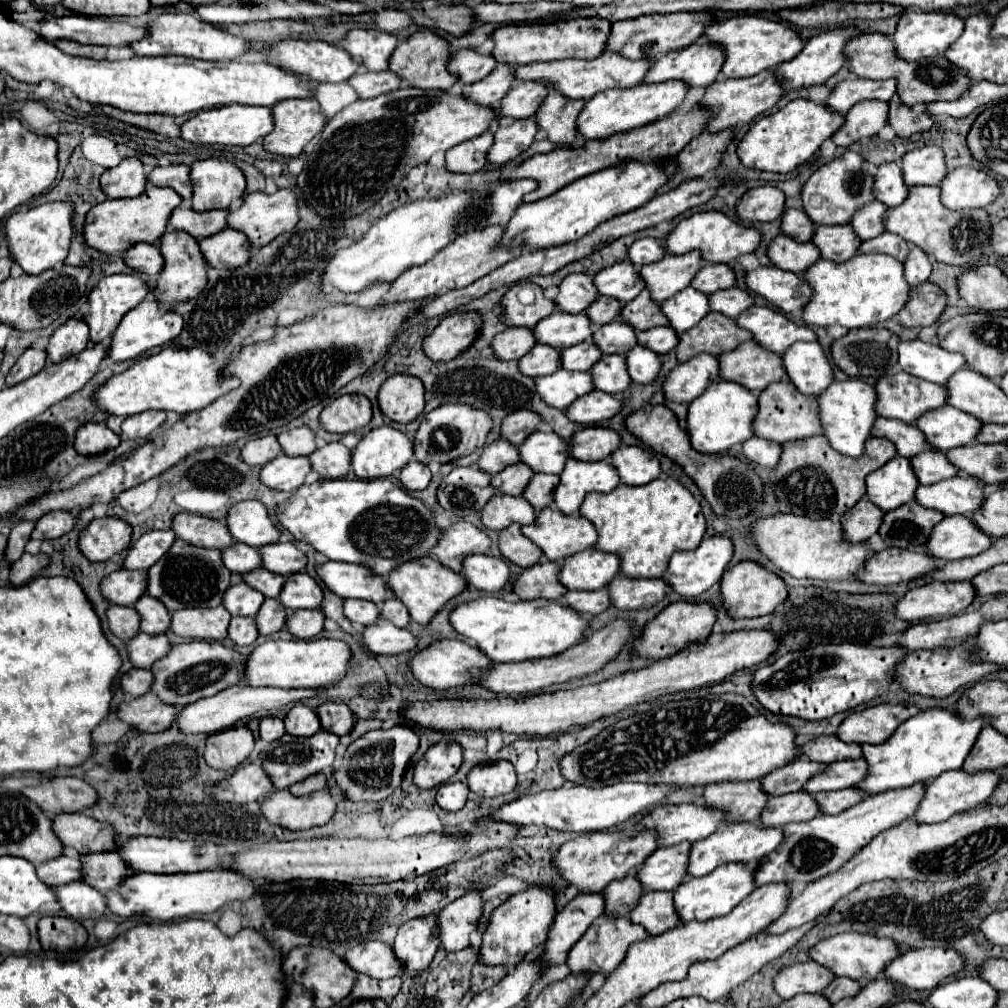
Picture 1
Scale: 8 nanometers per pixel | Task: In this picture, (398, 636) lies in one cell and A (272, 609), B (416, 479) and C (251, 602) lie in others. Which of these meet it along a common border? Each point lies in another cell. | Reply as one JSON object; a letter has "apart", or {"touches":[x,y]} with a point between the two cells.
{"A":"apart","B":"apart","C":"apart"}

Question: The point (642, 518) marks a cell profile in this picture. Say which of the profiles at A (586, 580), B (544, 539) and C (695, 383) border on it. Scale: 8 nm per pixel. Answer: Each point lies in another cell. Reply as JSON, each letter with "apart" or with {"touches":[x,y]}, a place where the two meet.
{"A":{"touches":[610,553]},"B":{"touches":[593,525]},"C":"apart"}

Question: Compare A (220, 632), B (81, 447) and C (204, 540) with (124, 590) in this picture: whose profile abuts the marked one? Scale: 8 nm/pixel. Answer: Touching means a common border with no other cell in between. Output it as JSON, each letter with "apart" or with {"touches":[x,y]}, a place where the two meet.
{"A":"apart","B":"apart","C":"apart"}

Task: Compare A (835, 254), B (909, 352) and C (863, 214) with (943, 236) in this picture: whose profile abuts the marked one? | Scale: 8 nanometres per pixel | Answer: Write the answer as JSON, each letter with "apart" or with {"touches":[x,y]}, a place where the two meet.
{"A":"apart","B":"apart","C":{"touches":[882,220]}}

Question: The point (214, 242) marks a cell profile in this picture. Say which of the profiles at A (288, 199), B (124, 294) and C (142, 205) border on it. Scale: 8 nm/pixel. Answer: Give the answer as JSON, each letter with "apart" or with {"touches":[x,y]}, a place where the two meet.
{"A":{"touches":[244,234]},"B":"apart","C":"apart"}

